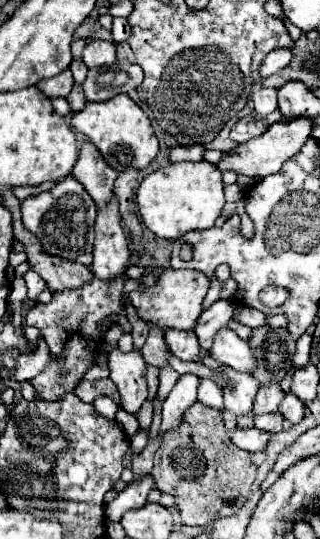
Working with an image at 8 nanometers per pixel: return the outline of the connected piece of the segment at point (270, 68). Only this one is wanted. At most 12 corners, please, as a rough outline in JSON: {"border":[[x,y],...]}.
{"border":[[274,49],[260,65],[260,77],[270,77],[292,59],[290,49]]}

